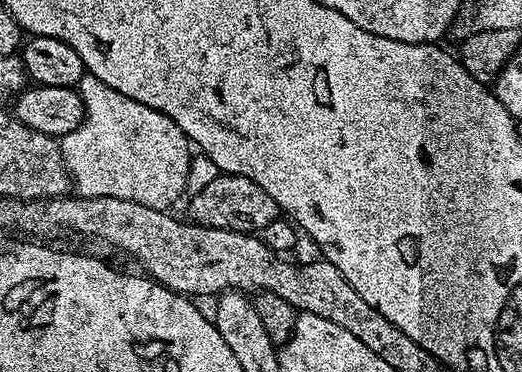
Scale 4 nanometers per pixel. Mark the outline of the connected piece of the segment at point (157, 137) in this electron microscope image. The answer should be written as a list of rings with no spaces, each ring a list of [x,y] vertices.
[[[85,73],[78,81],[77,92],[84,104],[82,122],[72,132],[60,140],[62,159],[70,174],[72,190],[77,197],[95,198],[96,196],[116,196],[120,200],[132,200],[136,204],[148,204],[148,208],[169,211],[170,205],[186,194],[189,164],[192,157],[192,143],[186,133],[164,112],[108,88],[104,80]]]

